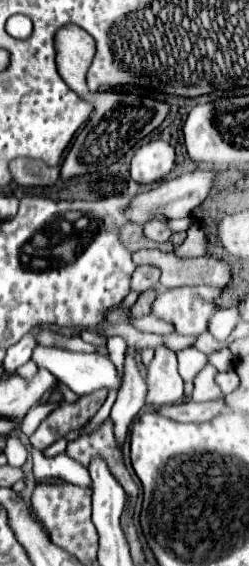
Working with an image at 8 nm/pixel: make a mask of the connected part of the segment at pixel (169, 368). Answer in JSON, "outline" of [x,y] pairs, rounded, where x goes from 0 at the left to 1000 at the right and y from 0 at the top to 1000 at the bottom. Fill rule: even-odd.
{"outline":[[[639,610],[622,617],[622,631],[598,641],[582,670],[598,680],[590,716],[606,719],[703,712],[735,701],[735,670],[711,659],[711,627],[663,610]]]}

